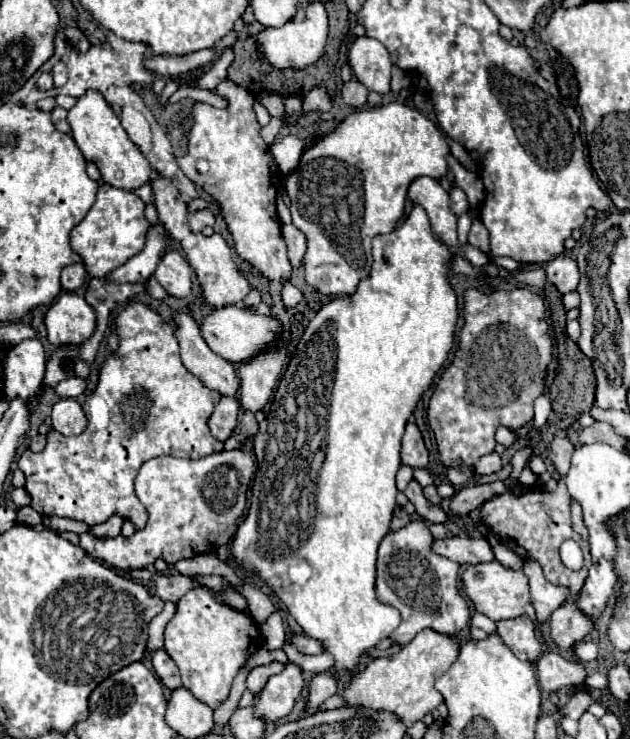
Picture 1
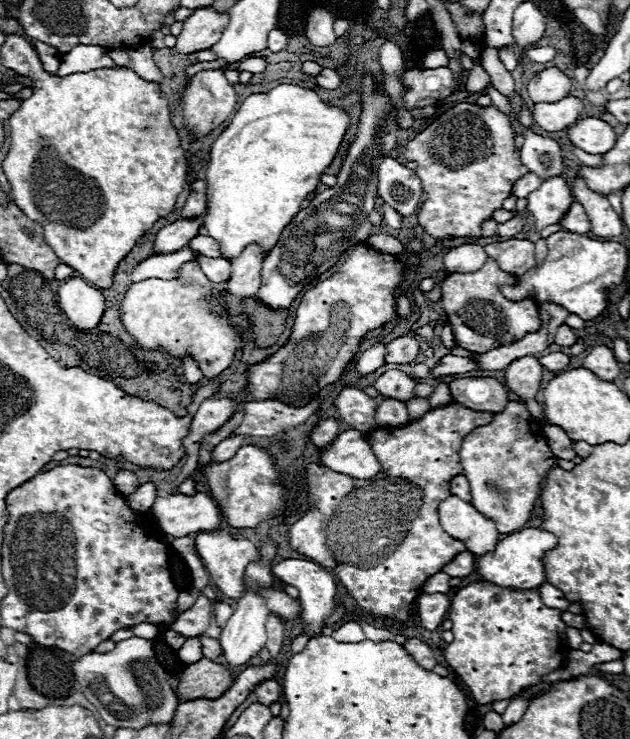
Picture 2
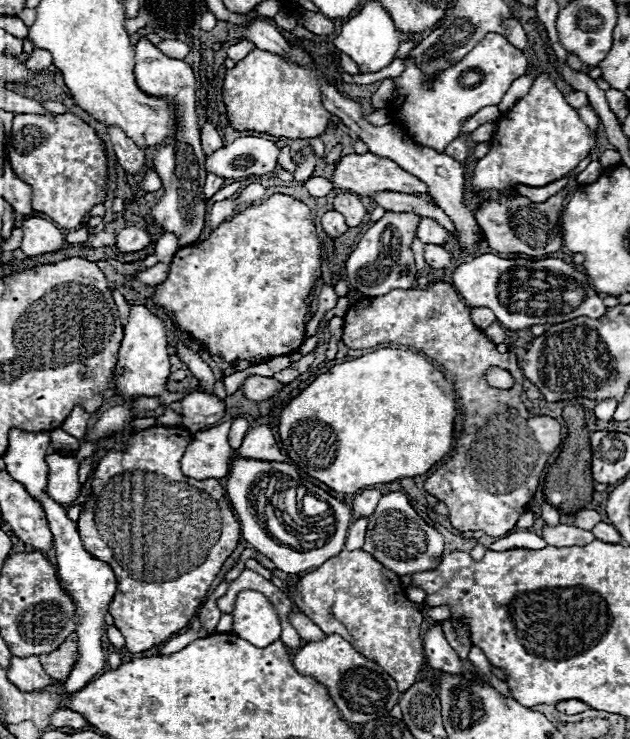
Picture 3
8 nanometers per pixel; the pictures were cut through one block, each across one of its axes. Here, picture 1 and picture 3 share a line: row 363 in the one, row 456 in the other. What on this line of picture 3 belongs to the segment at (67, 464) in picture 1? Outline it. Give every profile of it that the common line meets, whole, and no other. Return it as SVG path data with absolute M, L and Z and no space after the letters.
M152 426L148 430L140 430L140 432L134 432L128 442L126 442L126 448L122 452L108 452L96 466L94 470L94 480L92 480L92 496L88 500L88 504L84 504L82 512L80 512L80 518L78 518L78 532L80 532L80 538L84 542L84 548L98 560L110 564L110 568L114 570L116 574L116 582L118 582L118 588L116 588L116 594L110 602L110 614L114 616L114 626L122 632L124 640L126 640L126 648L128 652L136 654L136 652L144 652L144 650L150 650L152 646L158 646L158 644L164 644L168 640L168 636L172 636L174 632L182 630L188 626L190 618L194 616L196 608L200 606L200 602L204 600L208 588L212 586L216 574L220 572L224 560L232 554L232 550L236 548L238 544L238 538L240 538L240 524L236 520L236 516L232 514L228 502L222 502L226 496L224 496L224 488L218 480L214 478L208 478L208 480L192 480L188 476L182 474L180 470L180 458L186 450L186 446L190 444L192 440L192 434L186 432L186 428L178 428L178 426L172 426L172 428L164 428L164 426Z

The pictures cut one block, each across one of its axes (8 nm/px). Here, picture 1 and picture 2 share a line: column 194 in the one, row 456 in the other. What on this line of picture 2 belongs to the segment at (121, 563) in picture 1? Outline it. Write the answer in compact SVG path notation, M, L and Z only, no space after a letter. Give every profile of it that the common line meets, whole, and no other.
M508 402L504 412L496 412L490 424L474 428L460 446L460 462L470 482L472 506L490 518L500 534L510 534L528 522L546 472L556 466L556 456L552 456L540 428L526 418L530 416L524 404Z

